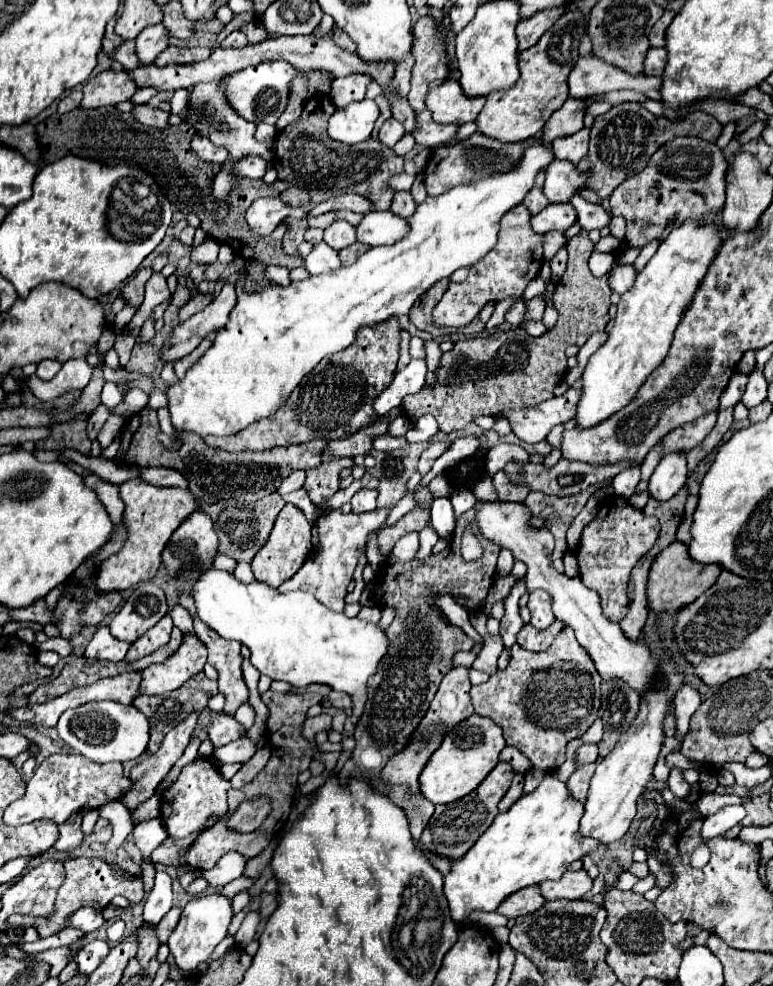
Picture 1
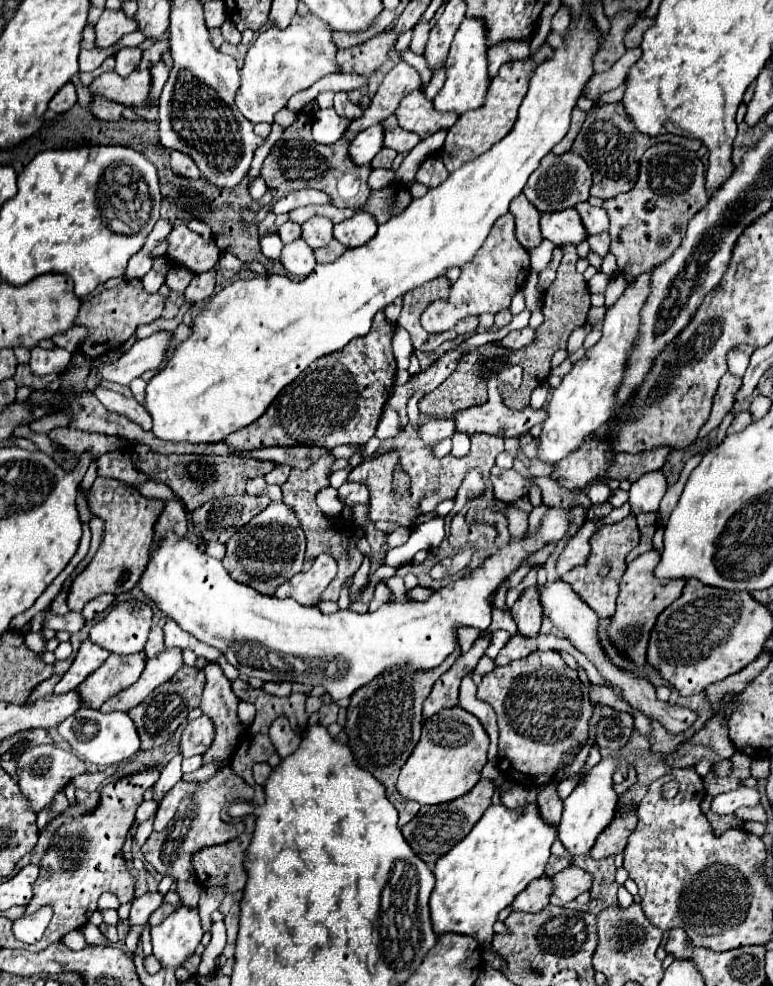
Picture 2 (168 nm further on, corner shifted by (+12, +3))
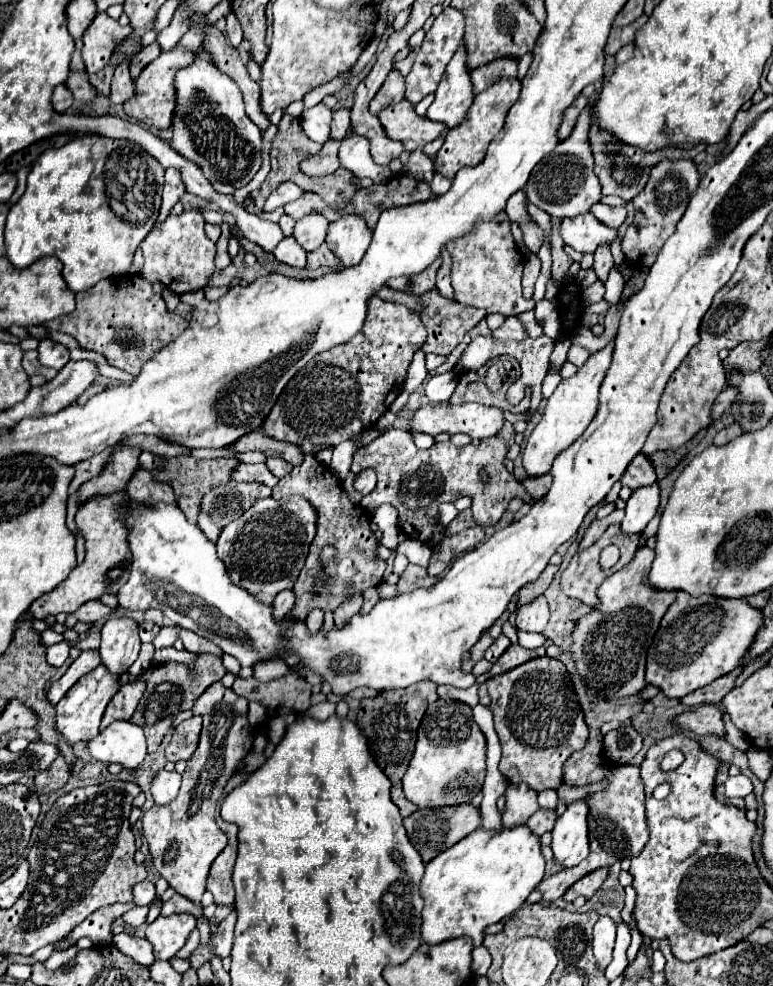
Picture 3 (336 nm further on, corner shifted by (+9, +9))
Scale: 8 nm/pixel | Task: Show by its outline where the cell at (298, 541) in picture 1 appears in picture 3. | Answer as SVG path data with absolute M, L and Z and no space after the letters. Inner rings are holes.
M287 496L281 500L257 500L247 512L221 530L217 540L217 556L227 568L233 584L247 590L255 600L271 604L281 590L293 588L307 552L315 536L317 510L303 496Z

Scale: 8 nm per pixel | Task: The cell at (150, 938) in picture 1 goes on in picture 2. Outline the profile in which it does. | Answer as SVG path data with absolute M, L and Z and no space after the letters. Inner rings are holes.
M148 892L148 894L140 896L140 898L136 898L134 904L132 904L130 916L128 916L128 926L132 928L136 924L146 924L150 914L154 910L158 910L162 906L162 902L164 902L164 894L160 894L160 892L154 892L154 894Z

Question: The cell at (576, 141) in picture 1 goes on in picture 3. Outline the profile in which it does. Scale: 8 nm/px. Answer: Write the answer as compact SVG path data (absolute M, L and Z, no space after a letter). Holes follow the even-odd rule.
M579 96L577 100L573 100L573 104L565 110L565 114L563 114L563 118L561 118L561 126L559 126L559 130L557 130L557 136L559 136L559 140L563 140L565 136L569 136L571 134L571 130L573 130L573 126L575 126L575 122L577 122L577 118L579 118L579 114L581 114L581 110L587 106L587 98L585 96Z

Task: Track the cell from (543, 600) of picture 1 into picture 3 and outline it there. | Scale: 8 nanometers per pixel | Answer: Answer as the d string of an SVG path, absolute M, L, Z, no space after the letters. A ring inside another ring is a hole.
M539 596L535 602L525 604L517 610L515 626L517 630L525 630L525 632L543 632L547 620L549 620L549 606L545 596Z

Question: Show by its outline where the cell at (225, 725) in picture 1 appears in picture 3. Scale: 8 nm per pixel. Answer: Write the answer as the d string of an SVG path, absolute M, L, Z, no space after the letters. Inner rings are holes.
M193 716L193 718L181 722L179 726L175 726L173 738L171 738L169 746L165 748L167 760L169 760L169 762L189 760L189 756L191 756L191 754L195 752L195 748L197 748L199 732L201 732L201 718L199 718L199 716Z

